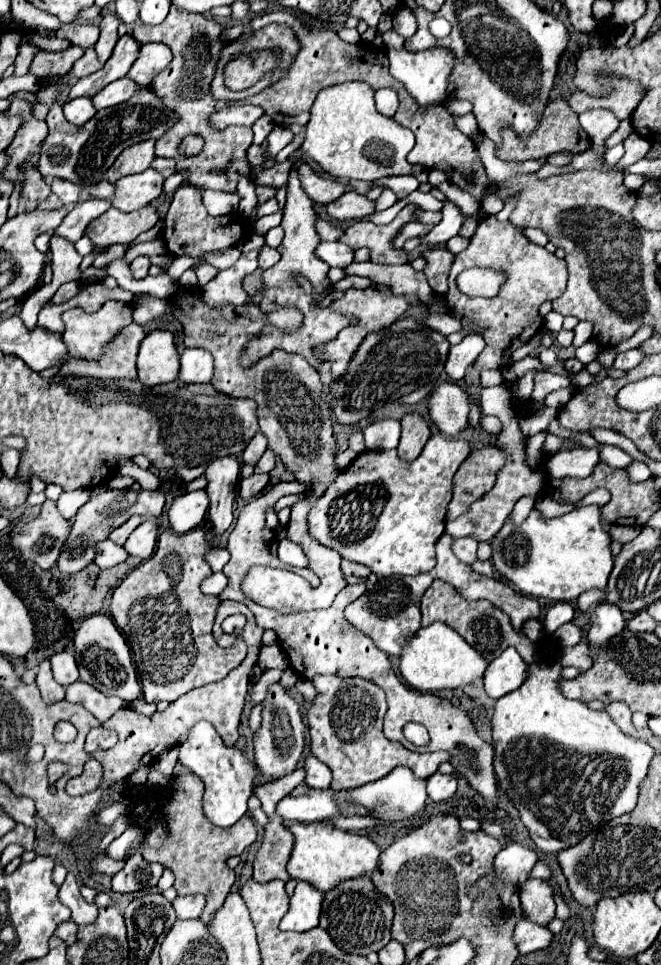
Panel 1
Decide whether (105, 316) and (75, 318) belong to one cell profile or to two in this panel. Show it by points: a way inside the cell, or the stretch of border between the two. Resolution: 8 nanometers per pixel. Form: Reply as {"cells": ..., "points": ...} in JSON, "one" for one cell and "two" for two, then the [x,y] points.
{"cells":"one","points":[[90,320]]}

